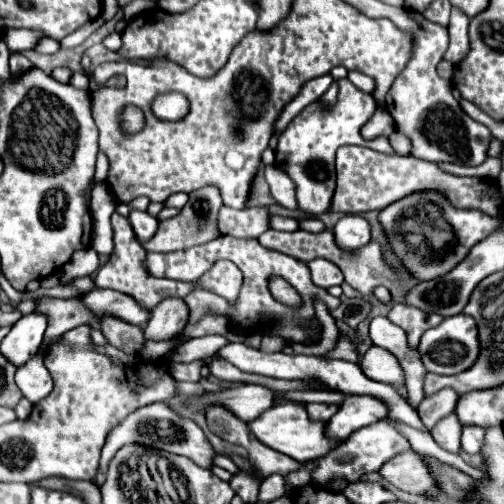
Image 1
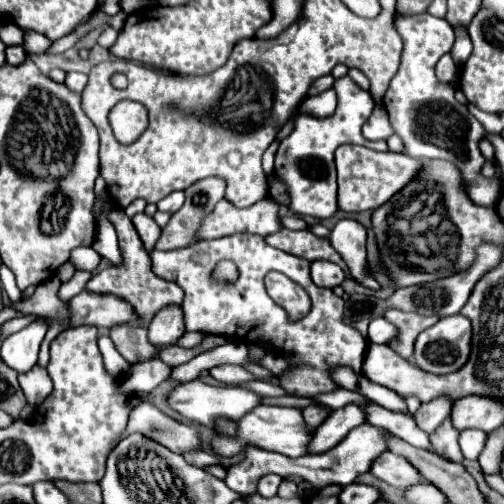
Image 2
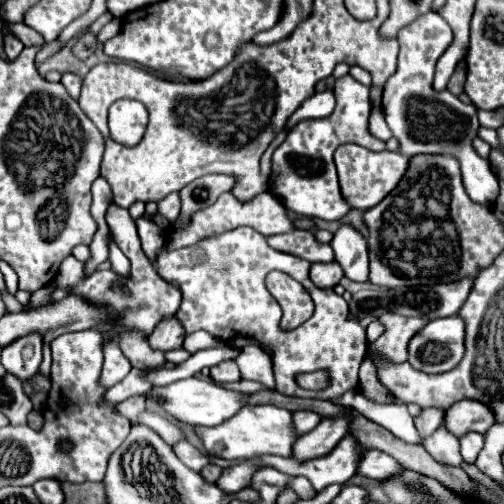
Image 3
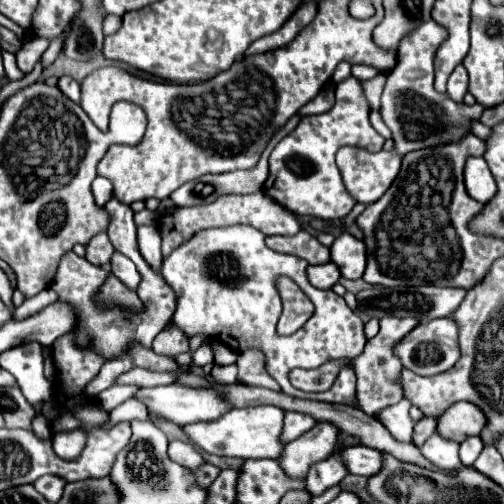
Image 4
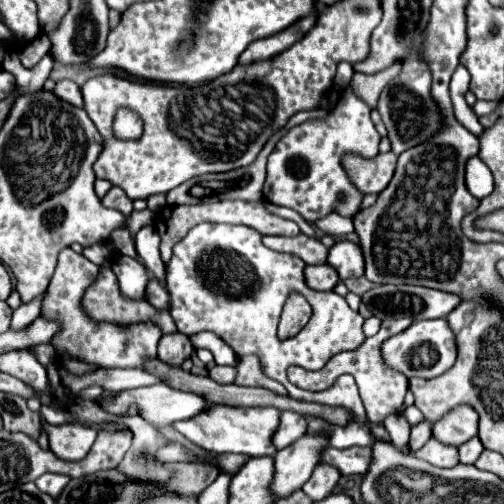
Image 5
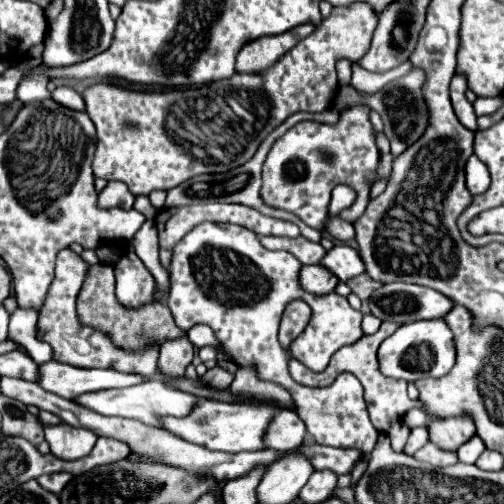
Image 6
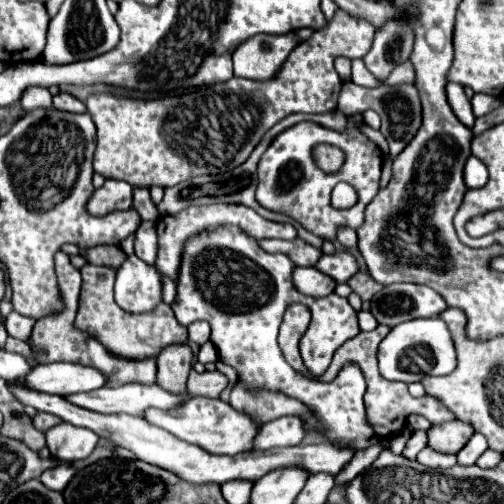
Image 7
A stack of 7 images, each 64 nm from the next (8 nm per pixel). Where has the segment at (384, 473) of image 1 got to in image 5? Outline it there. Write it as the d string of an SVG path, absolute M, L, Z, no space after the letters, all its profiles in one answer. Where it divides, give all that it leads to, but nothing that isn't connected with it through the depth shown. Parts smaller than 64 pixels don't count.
M332 446L324 448L320 454L320 464L332 464L338 468L344 476L354 476L354 474L366 474L368 466L372 460L372 450L370 448L346 448L346 450L336 450Z

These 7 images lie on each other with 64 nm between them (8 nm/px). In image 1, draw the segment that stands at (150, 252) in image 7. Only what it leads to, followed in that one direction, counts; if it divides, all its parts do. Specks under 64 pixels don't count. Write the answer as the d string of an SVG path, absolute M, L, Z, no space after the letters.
M132 210L132 214L128 216L136 236L140 242L148 242L150 238L154 238L156 230L158 230L158 220L154 216L150 216L148 212L138 212L138 210Z

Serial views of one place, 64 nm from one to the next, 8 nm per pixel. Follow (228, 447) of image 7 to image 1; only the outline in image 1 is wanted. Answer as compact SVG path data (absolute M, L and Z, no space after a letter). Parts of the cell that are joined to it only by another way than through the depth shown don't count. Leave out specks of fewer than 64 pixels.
M288 402L288 404L276 404L268 410L264 410L256 420L248 422L250 432L268 448L282 452L294 460L300 462L308 462L314 458L324 456L326 452L330 452L332 448L336 448L334 442L330 442L324 436L324 422L312 422L308 420L308 414L304 412L302 404L296 402Z

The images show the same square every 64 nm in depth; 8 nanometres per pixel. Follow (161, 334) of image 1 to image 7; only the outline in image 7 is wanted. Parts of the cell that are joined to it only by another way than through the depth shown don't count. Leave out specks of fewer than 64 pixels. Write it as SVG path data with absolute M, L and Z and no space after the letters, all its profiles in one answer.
M174 344L172 348L164 348L164 352L158 356L158 386L172 394L184 394L190 370L192 350L188 344Z

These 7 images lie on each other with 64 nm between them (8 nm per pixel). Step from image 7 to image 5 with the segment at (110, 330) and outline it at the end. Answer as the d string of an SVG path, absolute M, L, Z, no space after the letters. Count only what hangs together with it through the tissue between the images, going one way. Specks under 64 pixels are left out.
M100 266L100 272L96 276L96 280L86 288L84 292L84 298L82 298L82 308L86 312L86 316L90 320L96 320L96 322L108 322L108 324L116 324L118 328L122 330L128 330L132 324L140 324L140 322L152 322L156 326L160 326L162 334L174 334L178 332L176 330L176 324L170 316L168 310L158 310L154 308L152 304L144 302L144 300L124 300L120 296L120 290L118 290L118 280L112 272L110 266Z

